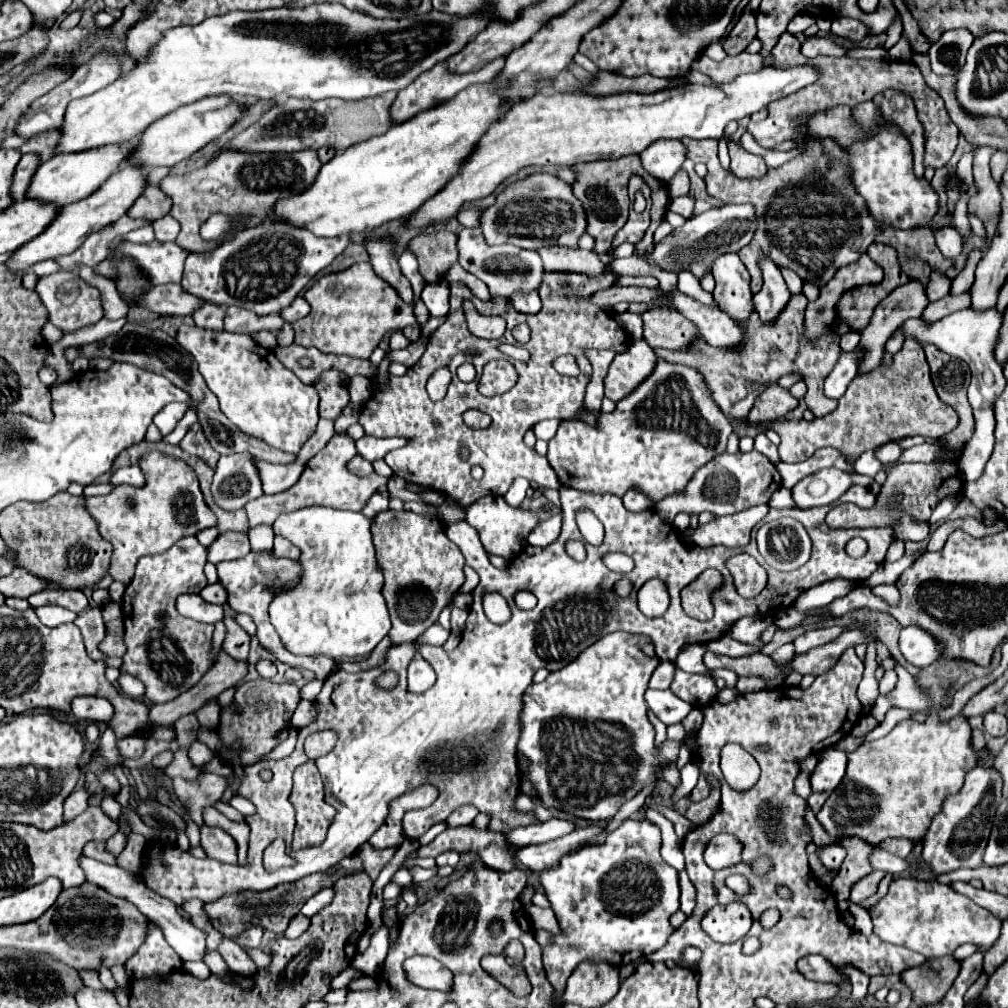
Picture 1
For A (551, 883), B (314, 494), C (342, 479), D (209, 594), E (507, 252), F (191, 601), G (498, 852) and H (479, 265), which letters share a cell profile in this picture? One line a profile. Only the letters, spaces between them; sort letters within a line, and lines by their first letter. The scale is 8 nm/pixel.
A
B C
D
E H
F
G

